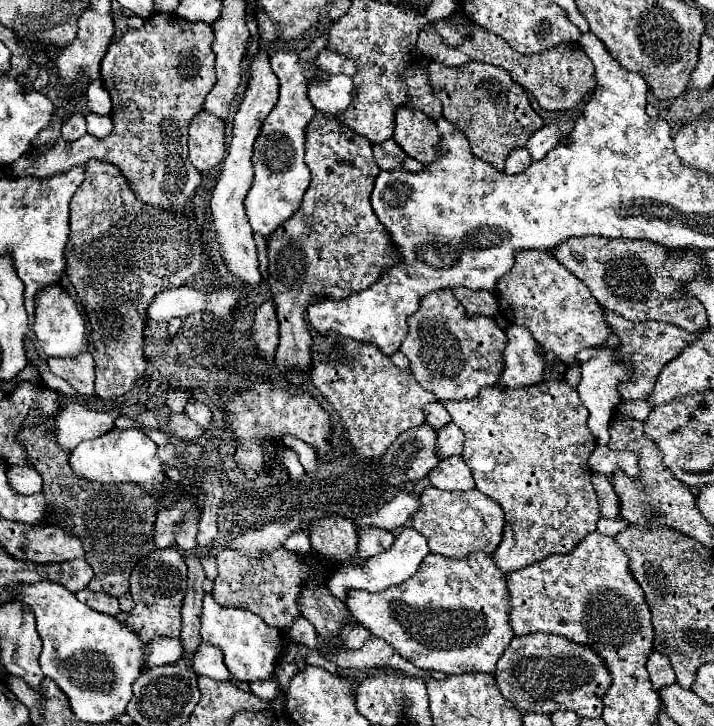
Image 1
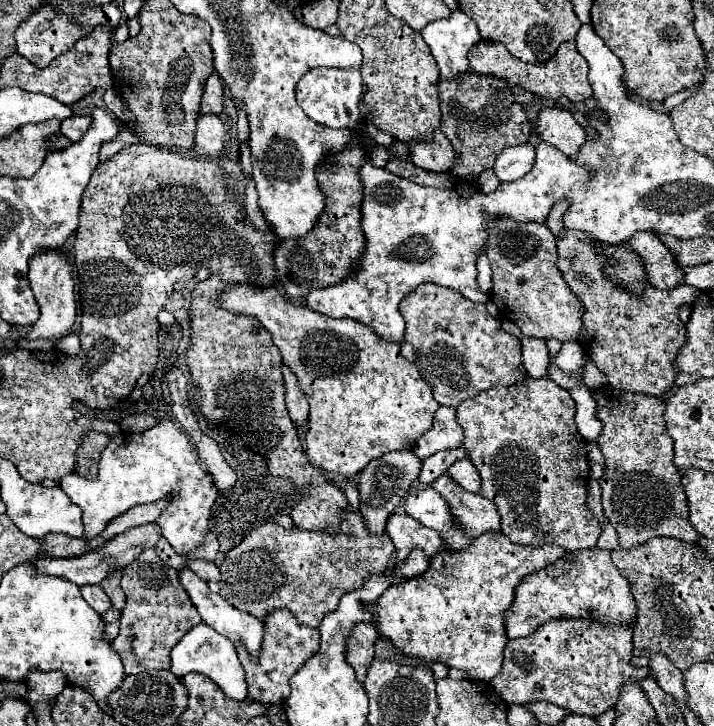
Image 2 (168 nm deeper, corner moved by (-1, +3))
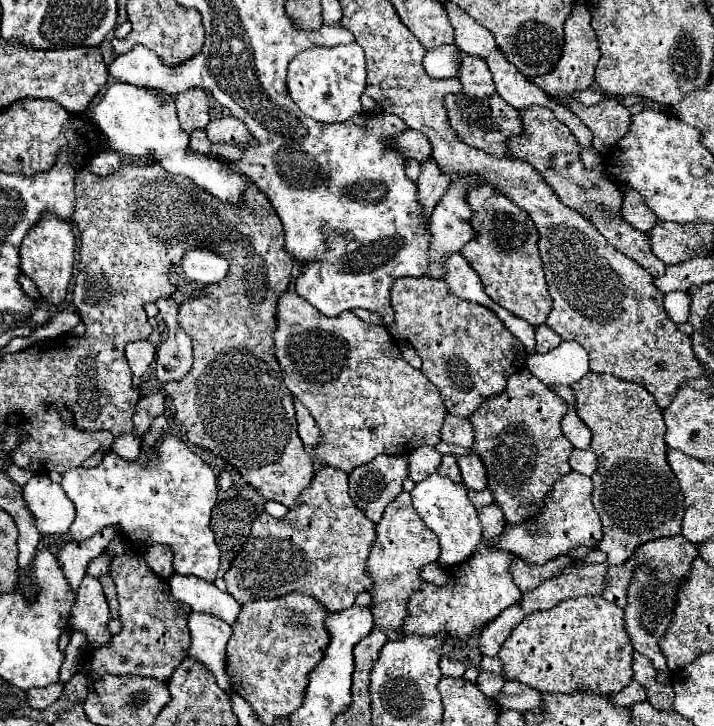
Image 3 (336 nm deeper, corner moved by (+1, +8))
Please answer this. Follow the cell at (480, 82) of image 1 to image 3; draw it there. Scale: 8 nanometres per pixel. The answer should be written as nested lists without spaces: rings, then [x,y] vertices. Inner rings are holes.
[[[498,92],[486,96],[486,100],[466,100],[466,96],[462,94],[448,94],[444,98],[444,106],[448,110],[448,120],[452,130],[464,144],[484,150],[490,156],[510,158],[508,142],[522,134],[522,118],[518,108],[506,104],[506,100],[498,96]]]

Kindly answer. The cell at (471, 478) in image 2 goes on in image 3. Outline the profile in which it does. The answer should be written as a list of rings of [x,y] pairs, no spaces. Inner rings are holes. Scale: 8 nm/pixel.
[[[470,452],[466,456],[460,456],[458,466],[460,466],[462,480],[470,490],[484,490],[486,488],[486,470],[484,470],[484,464],[478,458],[478,454]]]

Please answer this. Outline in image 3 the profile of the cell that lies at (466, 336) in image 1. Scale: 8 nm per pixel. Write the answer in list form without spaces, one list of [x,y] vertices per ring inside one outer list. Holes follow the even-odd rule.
[[[428,276],[398,278],[390,294],[392,294],[392,308],[396,320],[388,328],[388,332],[396,340],[408,340],[416,348],[418,356],[422,358],[422,368],[420,368],[422,374],[428,376],[428,380],[438,388],[444,406],[450,414],[468,418],[488,396],[502,392],[506,388],[506,380],[514,372],[524,370],[526,362],[524,344],[500,322],[500,318],[492,310],[476,302],[468,302],[454,296],[442,280],[434,280]]]

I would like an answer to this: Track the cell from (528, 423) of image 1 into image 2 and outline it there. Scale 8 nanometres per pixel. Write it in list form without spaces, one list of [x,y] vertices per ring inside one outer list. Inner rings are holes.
[[[526,377],[510,387],[492,387],[456,409],[464,429],[464,449],[482,477],[482,495],[490,499],[500,513],[500,531],[520,545],[560,545],[566,551],[594,547],[600,535],[598,521],[586,509],[588,455],[586,441],[574,425],[576,403],[570,393],[552,379]]]

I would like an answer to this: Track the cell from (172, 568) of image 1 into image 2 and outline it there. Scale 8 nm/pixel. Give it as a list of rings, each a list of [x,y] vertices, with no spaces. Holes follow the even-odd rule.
[[[146,549],[122,569],[120,585],[126,595],[126,607],[120,617],[120,635],[112,645],[122,659],[124,673],[138,675],[150,669],[170,669],[172,645],[202,621],[188,595],[180,589],[178,571],[168,567],[154,549]]]

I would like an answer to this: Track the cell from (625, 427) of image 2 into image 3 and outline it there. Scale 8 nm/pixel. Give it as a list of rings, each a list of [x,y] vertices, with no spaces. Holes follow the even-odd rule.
[[[588,372],[580,382],[572,384],[572,390],[576,394],[578,416],[590,428],[592,450],[598,456],[598,468],[592,474],[592,502],[604,524],[604,536],[598,548],[608,554],[608,564],[622,564],[642,544],[666,536],[676,536],[682,530],[684,494],[666,460],[668,444],[664,442],[666,426],[662,420],[662,408],[656,404],[654,396],[648,390],[644,390],[638,384],[620,380],[612,374]]]

